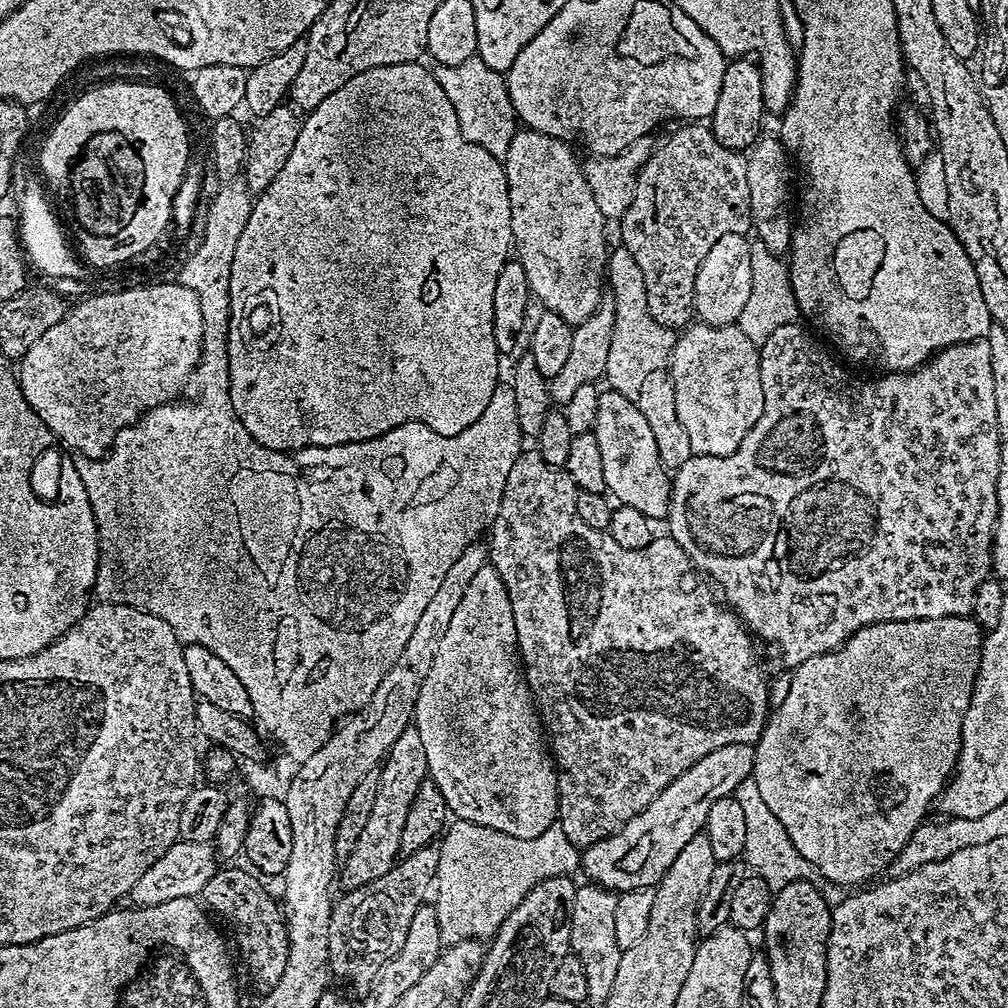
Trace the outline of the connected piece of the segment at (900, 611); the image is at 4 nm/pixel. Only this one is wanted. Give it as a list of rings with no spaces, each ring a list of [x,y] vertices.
[[[792,332],[789,336],[781,335],[767,349],[766,355],[761,359],[760,369],[762,370],[762,386],[764,387],[764,402],[766,405],[766,416],[773,420],[772,429],[764,436],[764,441],[753,450],[749,456],[737,454],[734,456],[701,456],[693,455],[692,459],[684,463],[674,476],[672,515],[669,517],[671,539],[686,550],[686,554],[691,558],[696,571],[703,574],[719,591],[724,591],[723,599],[727,607],[731,608],[744,624],[744,627],[752,633],[757,641],[765,640],[768,644],[773,644],[780,651],[780,656],[791,666],[804,664],[810,658],[821,656],[827,652],[835,652],[837,648],[848,644],[849,640],[856,633],[860,633],[864,628],[872,625],[904,623],[911,620],[934,620],[936,618],[954,618],[955,616],[973,615],[978,603],[981,588],[985,587],[984,580],[993,571],[992,565],[992,543],[996,535],[996,519],[998,512],[998,476],[1000,474],[1000,427],[998,426],[998,401],[994,398],[994,366],[990,366],[990,346],[985,339],[973,341],[970,344],[959,344],[954,348],[945,349],[927,364],[911,372],[899,374],[881,375],[881,380],[859,380],[856,376],[851,376],[814,337],[808,332]]]

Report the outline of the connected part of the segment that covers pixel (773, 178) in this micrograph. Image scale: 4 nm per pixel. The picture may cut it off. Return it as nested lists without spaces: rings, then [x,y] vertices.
[[[761,138],[756,141],[754,147],[751,149],[750,155],[748,156],[748,177],[750,178],[750,200],[752,202],[752,221],[754,223],[754,232],[757,236],[759,243],[767,246],[771,252],[777,254],[784,254],[793,247],[794,235],[792,236],[792,164],[794,168],[794,160],[790,155],[787,148],[784,147],[783,143],[779,139],[773,138],[773,140],[767,140],[767,138]]]

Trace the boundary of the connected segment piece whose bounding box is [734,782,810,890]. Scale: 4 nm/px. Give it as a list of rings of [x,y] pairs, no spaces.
[[[746,782],[736,789],[735,800],[741,804],[746,813],[746,823],[749,826],[749,838],[746,851],[746,861],[752,867],[751,871],[760,879],[765,880],[774,890],[781,890],[789,884],[803,881],[809,875],[810,869],[806,858],[798,854],[798,846],[790,842],[790,834],[774,818],[770,806],[766,806],[766,801],[762,799],[762,794],[758,794],[758,786],[755,782]]]

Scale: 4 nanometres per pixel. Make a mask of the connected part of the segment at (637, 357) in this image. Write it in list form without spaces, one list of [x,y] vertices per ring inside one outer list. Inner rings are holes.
[[[616,246],[609,251],[606,282],[610,287],[611,303],[616,310],[612,328],[612,347],[618,350],[618,364],[620,360],[618,390],[626,398],[639,401],[648,383],[669,367],[677,333],[671,328],[658,326],[658,322],[654,322],[654,314],[650,314],[646,282],[630,250],[626,250],[623,246]]]

